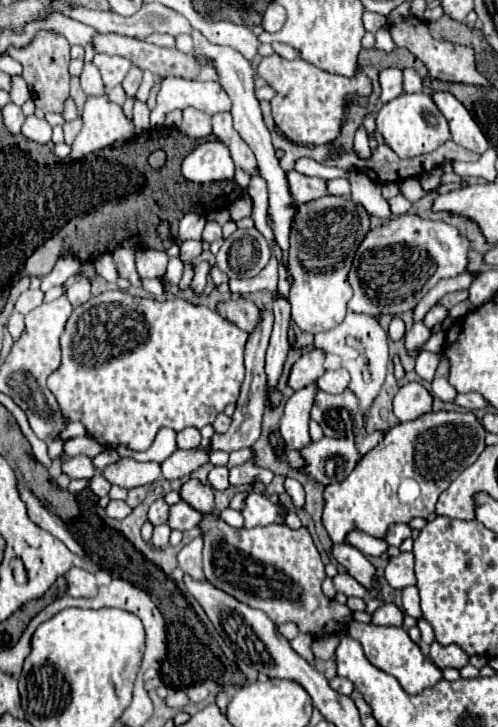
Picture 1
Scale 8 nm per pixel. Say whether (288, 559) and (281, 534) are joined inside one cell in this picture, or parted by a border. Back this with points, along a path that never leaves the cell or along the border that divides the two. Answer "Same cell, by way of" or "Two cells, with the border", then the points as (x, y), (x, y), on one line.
Same cell, by way of (287, 547)

